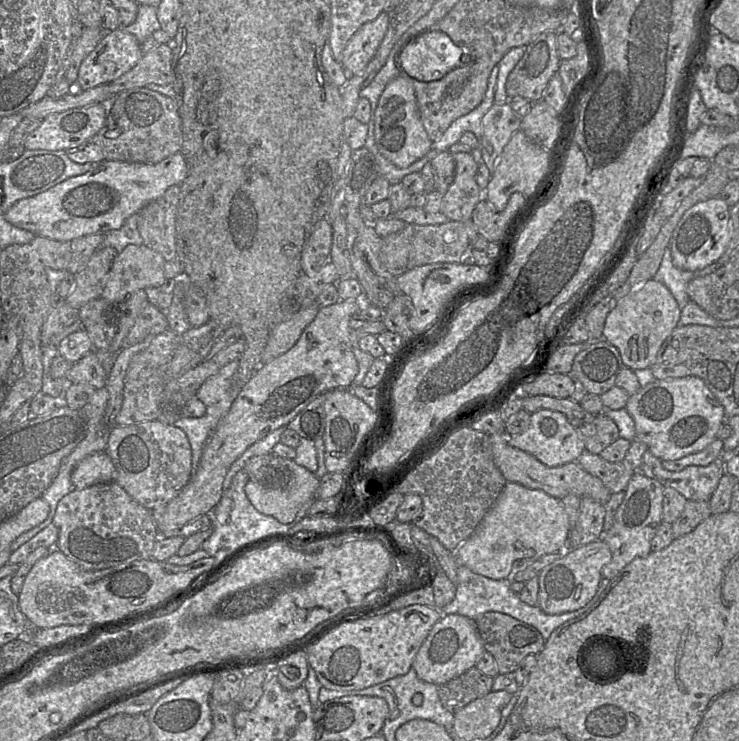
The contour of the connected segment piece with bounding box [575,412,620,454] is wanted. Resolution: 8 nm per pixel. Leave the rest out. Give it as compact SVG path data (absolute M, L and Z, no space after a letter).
M602 412L595 415L592 422L575 428L584 441L585 450L592 454L601 453L620 437L617 425Z

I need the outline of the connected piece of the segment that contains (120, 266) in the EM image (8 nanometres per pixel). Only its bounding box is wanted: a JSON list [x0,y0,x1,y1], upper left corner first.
[101,245,168,301]

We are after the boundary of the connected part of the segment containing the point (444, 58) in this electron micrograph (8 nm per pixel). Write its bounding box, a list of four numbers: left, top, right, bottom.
[397,31,461,82]

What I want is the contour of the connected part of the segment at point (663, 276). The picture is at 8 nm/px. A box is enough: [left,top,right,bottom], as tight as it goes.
[653,245,718,309]

